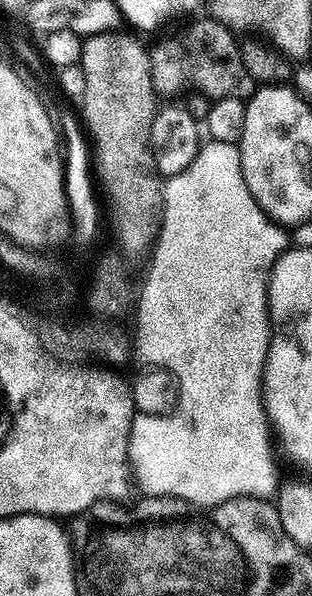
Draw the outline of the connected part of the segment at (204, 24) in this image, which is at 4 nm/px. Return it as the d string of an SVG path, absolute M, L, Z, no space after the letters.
M213 18L198 20L195 24L187 26L183 32L178 32L175 36L170 36L167 40L159 42L155 48L149 49L150 53L150 73L154 83L154 91L159 97L174 96L177 92L193 90L195 93L202 93L211 101L223 100L224 98L236 98L245 101L254 95L256 82L248 70L244 70L244 62L240 62L240 52L238 50L239 41L234 40L235 33L224 24L219 24Z

